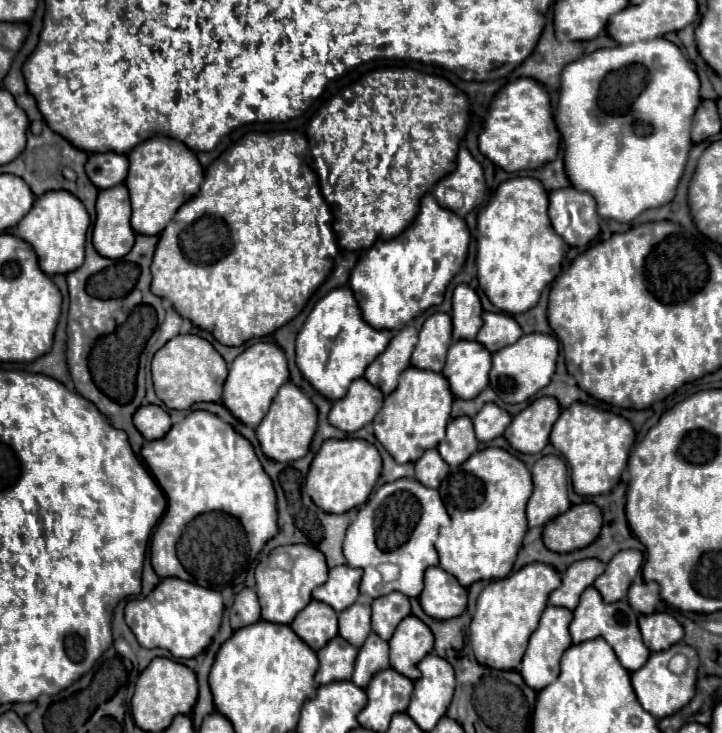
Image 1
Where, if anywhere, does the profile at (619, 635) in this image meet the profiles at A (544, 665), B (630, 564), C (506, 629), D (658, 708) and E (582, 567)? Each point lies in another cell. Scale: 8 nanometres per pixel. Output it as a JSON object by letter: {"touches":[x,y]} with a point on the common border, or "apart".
{"A":{"touches":[568,628]},"B":{"touches":[603,599]},"C":"apart","D":{"touches":[643,665]},"E":{"touches":[580,596]}}

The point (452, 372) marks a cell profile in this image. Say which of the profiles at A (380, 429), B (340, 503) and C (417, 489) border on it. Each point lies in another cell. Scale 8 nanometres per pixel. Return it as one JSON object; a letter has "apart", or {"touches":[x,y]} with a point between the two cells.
{"A":{"touches":[448,385]},"B":"apart","C":"apart"}

